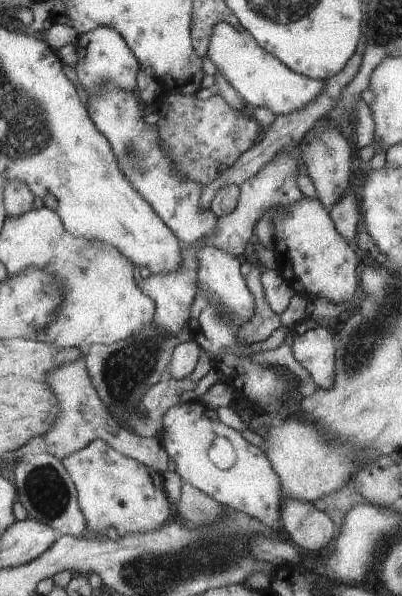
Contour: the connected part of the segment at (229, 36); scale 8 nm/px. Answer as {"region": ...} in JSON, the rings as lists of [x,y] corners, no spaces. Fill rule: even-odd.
{"region":[[[219,22],[213,28],[207,56],[244,101],[258,108],[267,107],[275,115],[304,108],[321,93],[324,86],[324,81],[312,80],[291,71],[280,59],[265,51],[245,29],[239,31],[225,22]]]}

